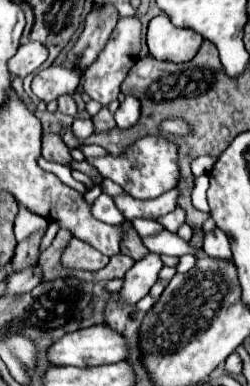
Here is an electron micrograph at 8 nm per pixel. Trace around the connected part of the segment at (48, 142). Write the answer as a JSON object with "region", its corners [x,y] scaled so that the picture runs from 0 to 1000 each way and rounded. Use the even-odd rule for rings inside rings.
{"region":[[[172,345],[172,407],[188,417],[228,417],[228,422],[276,422],[284,402],[268,376],[252,370],[244,350],[228,345]]]}

